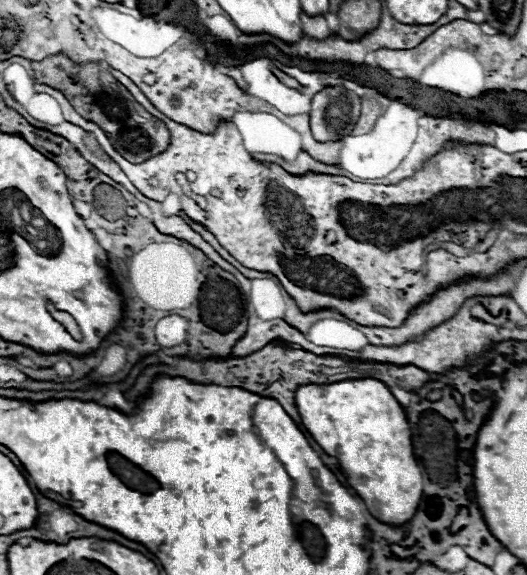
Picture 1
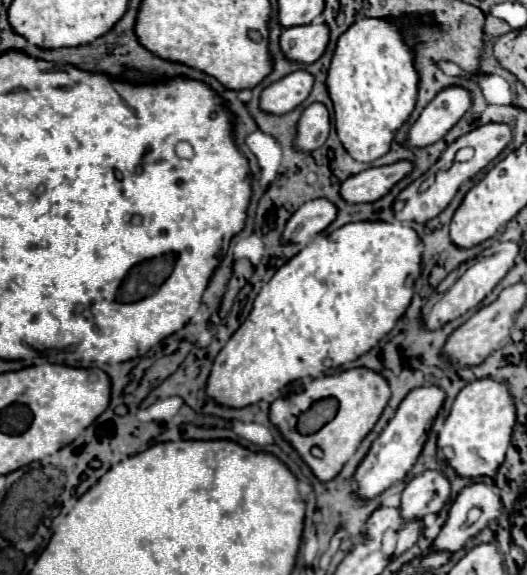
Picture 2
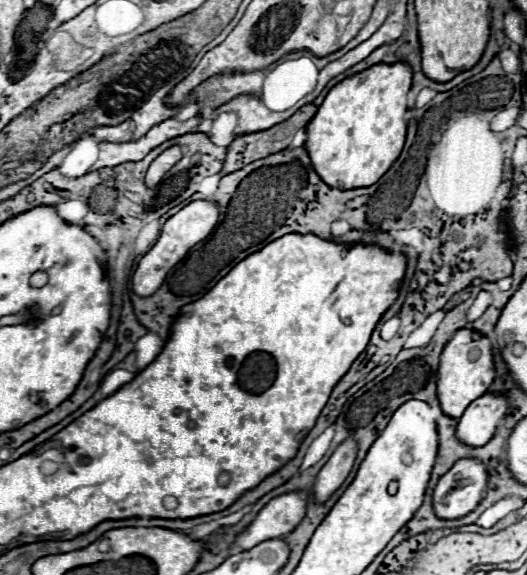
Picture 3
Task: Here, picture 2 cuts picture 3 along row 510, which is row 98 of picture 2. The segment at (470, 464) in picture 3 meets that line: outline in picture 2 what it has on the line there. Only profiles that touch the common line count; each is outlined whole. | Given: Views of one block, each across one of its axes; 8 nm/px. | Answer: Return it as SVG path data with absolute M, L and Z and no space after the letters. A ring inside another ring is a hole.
M452 86L442 90L420 114L420 118L410 126L406 146L424 148L442 140L448 130L468 112L472 106L472 96L462 86Z

